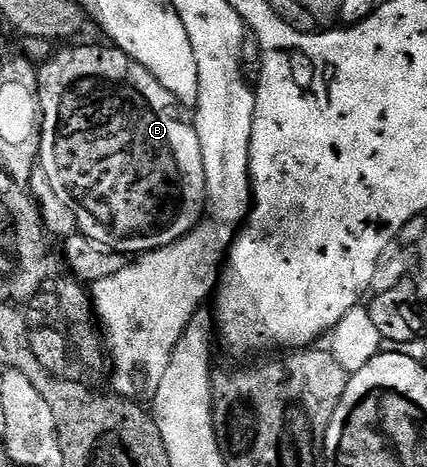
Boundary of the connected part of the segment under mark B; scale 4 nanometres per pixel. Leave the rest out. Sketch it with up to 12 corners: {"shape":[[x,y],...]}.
{"shape":[[125,51],[39,68],[39,166],[125,257],[206,215],[202,145]]}

